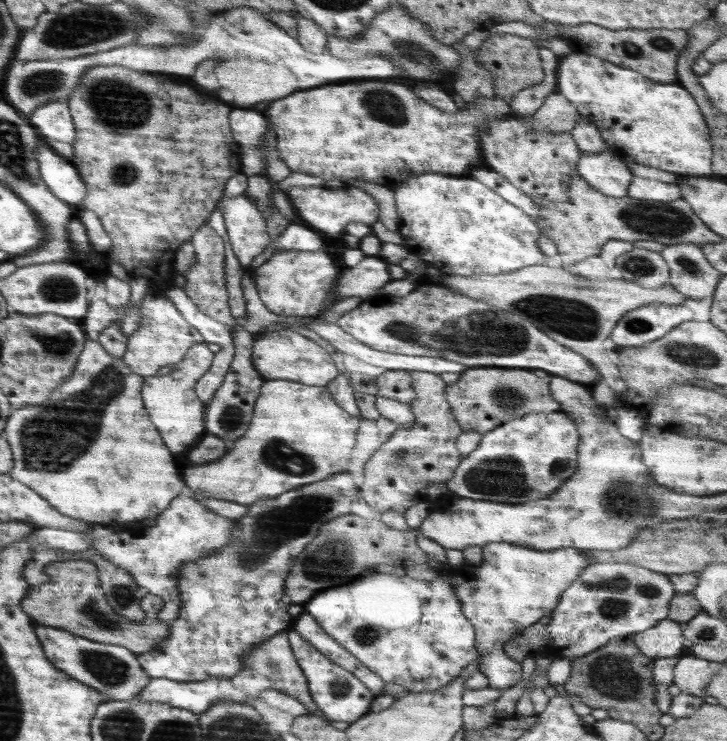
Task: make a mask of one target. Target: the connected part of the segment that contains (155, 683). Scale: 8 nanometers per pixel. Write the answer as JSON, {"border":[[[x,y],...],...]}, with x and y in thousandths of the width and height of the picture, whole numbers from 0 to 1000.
{"border":[[[289,914],[276,919],[238,919],[231,915],[206,915],[206,920],[184,943],[221,947],[268,962],[283,961],[297,947],[314,945],[341,949],[338,935],[308,914]]]}

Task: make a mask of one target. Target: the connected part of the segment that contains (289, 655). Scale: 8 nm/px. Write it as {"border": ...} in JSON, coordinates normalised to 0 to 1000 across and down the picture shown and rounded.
{"border":[[[395,852],[377,856],[374,861],[370,861],[358,870],[349,870],[345,877],[341,877],[334,884],[333,899],[336,899],[334,903],[347,904],[349,910],[365,914],[371,923],[371,930],[391,934],[391,937],[407,942],[410,947],[418,949],[418,953],[424,955],[421,965],[437,966],[443,972],[448,969],[448,965],[437,955],[437,951],[429,943],[429,938],[426,938],[424,916],[404,887],[402,873],[399,873],[399,865],[396,865]]]}

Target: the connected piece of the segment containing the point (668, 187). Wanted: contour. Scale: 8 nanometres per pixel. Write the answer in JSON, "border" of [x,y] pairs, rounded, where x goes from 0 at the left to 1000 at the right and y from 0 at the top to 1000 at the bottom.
{"border":[[[875,238],[864,251],[862,263],[884,271],[900,273],[924,273],[924,270],[938,267],[935,252],[930,246],[915,247]]]}

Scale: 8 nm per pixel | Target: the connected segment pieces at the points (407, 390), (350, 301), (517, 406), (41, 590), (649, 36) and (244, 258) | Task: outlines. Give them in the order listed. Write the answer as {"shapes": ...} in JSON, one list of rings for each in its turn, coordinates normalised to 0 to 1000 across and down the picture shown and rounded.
{"shapes":[[[[534,499],[517,510],[520,536],[564,545],[572,538],[565,518],[565,502],[556,499]]],[[[385,337],[371,351],[341,367],[349,374],[358,405],[371,421],[391,426],[439,428],[450,436],[462,436],[473,422],[498,414],[503,408],[497,402],[476,402],[459,409],[459,389],[470,364],[462,362],[446,340],[410,340]]],[[[646,495],[626,518],[615,521],[612,537],[638,583],[657,582],[666,587],[691,571],[719,564],[724,559],[769,555],[770,545],[755,534],[758,510],[758,505],[740,510],[730,498]]],[[[118,756],[69,758],[61,764],[61,773],[69,779],[69,783],[58,788],[44,789],[39,804],[29,814],[30,823],[40,829],[51,842],[88,849],[102,857],[111,857],[113,861],[128,862],[129,866],[164,869],[187,885],[209,879],[217,870],[216,866],[231,860],[231,854],[234,854],[235,842],[226,842],[217,837],[204,837],[204,834],[198,834],[195,839],[176,839],[173,834],[158,825],[144,807],[144,799],[139,794],[138,776],[129,758]]],[[[806,31],[795,35],[766,32],[769,51],[781,58],[790,69],[806,70],[812,76],[828,78],[832,84],[842,84],[850,89],[873,94],[908,112],[933,109],[930,100],[930,82],[938,66],[948,58],[944,39],[856,39],[838,40],[820,32]]],[[[336,262],[320,267],[308,266],[298,278],[305,283],[319,339],[330,358],[340,363],[347,350],[362,343],[365,335],[374,329],[366,296]]]]}

